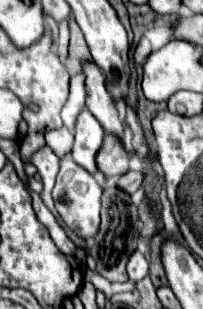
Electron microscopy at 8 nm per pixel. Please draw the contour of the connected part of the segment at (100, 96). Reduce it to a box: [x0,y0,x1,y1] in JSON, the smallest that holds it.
[84,62,124,142]

